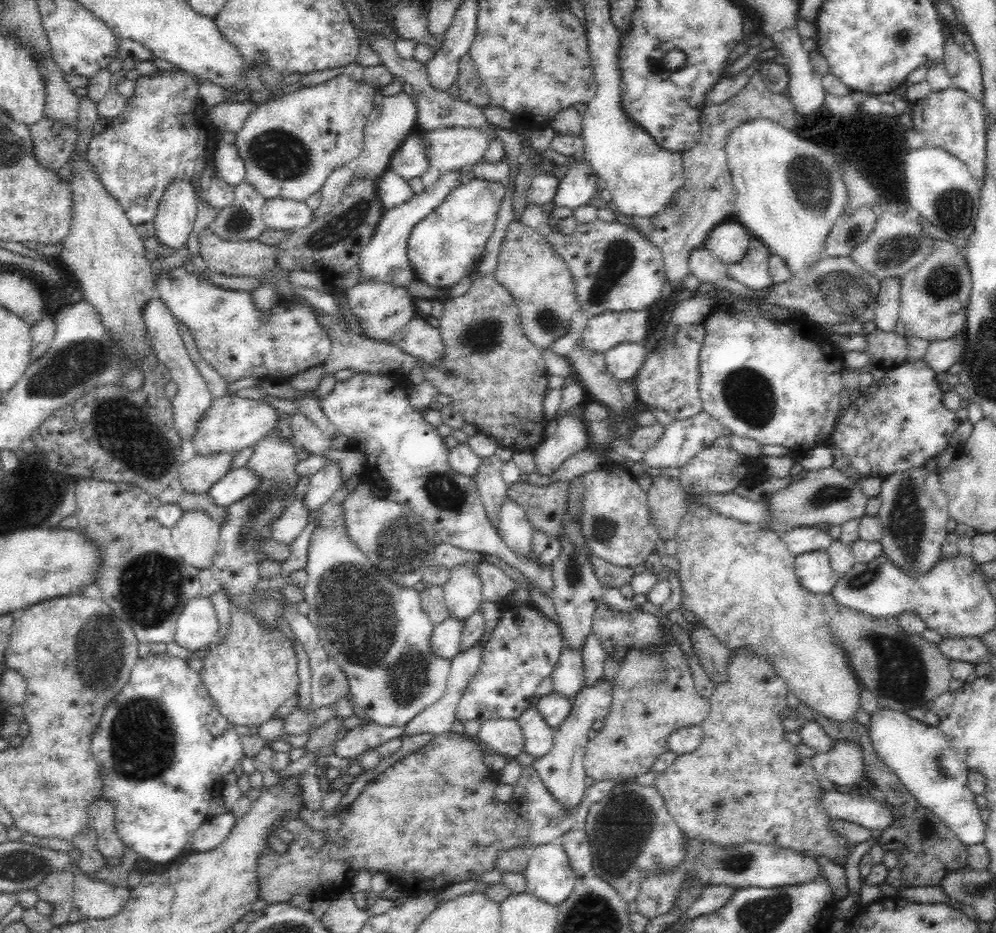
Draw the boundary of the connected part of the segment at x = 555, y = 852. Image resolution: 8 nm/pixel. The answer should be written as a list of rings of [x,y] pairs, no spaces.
[[[539,845],[529,851],[530,860],[524,871],[526,877],[526,892],[538,897],[540,900],[558,906],[565,898],[568,898],[576,887],[577,877],[570,867],[568,854],[562,845]]]

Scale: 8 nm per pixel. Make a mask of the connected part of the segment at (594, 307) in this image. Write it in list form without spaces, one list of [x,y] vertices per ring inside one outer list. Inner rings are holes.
[[[526,204],[518,221],[536,229],[554,247],[570,271],[582,314],[588,318],[608,311],[649,309],[662,296],[666,280],[660,249],[648,238],[618,221],[595,219],[578,223],[570,234],[554,231],[541,206]]]

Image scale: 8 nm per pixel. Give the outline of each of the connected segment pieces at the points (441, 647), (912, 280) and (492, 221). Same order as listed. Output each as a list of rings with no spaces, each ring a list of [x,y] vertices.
[[[448,617],[434,625],[431,632],[431,651],[440,658],[452,660],[460,652],[463,621]]]
[[[938,239],[932,254],[904,274],[900,282],[900,329],[912,330],[916,337],[928,342],[953,338],[966,329],[967,306],[972,288],[971,270],[958,252],[956,245]]]
[[[480,177],[452,189],[442,204],[412,228],[407,257],[415,278],[430,286],[450,288],[476,270],[483,256],[484,245],[494,232],[504,194],[506,186]]]

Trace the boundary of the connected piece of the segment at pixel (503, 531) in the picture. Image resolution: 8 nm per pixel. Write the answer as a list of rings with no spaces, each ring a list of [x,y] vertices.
[[[506,496],[498,507],[497,519],[497,529],[504,543],[518,557],[532,559],[531,540],[533,528],[524,509],[516,501],[512,501]]]

